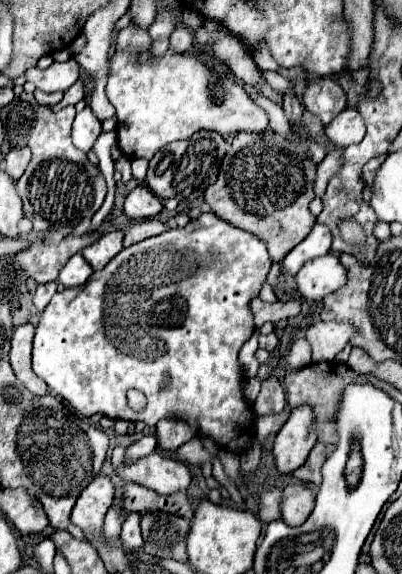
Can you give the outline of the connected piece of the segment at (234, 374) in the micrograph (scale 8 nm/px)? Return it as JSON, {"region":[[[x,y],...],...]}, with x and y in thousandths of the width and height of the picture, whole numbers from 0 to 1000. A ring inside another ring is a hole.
{"region":[[[530,369],[500,373],[495,380],[475,383],[460,397],[415,401],[396,411],[381,411],[371,418],[356,418],[356,422],[331,425],[321,432],[306,432],[286,449],[276,449],[276,456],[256,470],[231,474],[226,484],[206,498],[162,502],[157,509],[142,509],[132,516],[132,523],[117,530],[117,537],[107,540],[102,557],[92,564],[92,578],[87,578],[87,592],[82,592],[82,648],[112,662],[112,669],[122,672],[127,683],[162,693],[206,725],[231,725],[246,718],[276,732],[296,732],[296,728],[326,732],[326,735],[351,732],[351,735],[371,739],[376,746],[405,728],[450,732],[450,735],[480,742],[495,760],[510,760],[510,763],[525,763],[530,770],[540,770],[545,780],[580,787],[580,791],[604,791],[629,774],[639,725],[624,711],[624,700],[604,686],[604,672],[609,672],[614,659],[604,652],[604,641],[600,641],[590,620],[595,620],[600,603],[634,578],[629,544],[619,540],[619,526],[624,526],[624,519],[634,519],[644,512],[644,505],[664,484],[669,467],[674,467],[674,449],[669,449],[659,422],[644,418],[639,411],[629,411],[600,397],[585,397],[570,387],[540,380]],[[326,676],[356,683],[366,693],[366,707],[351,718],[326,714],[316,704],[311,686]]]}

